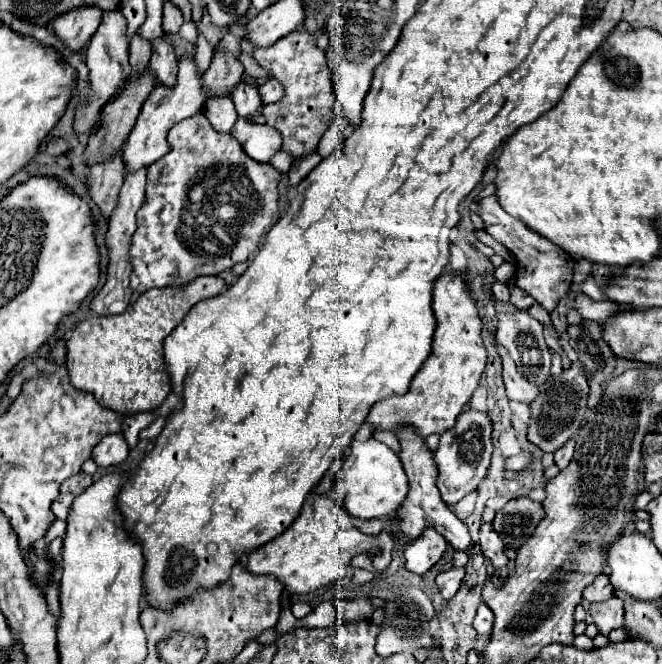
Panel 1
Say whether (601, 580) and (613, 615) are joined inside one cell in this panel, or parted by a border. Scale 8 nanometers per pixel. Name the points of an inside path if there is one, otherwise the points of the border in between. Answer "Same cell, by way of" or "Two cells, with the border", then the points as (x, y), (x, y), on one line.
Two cells, with the border (591, 603), (604, 602), (605, 600), (608, 600), (609, 598), (612, 598), (615, 594), (617, 594)

